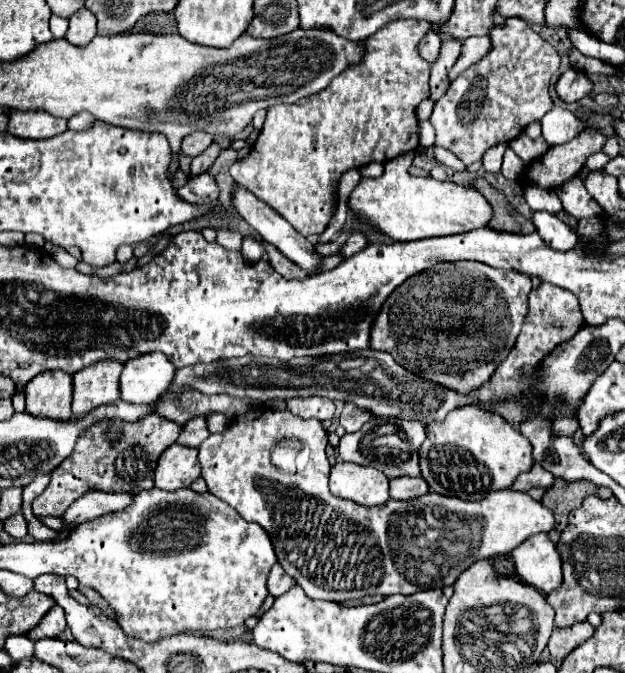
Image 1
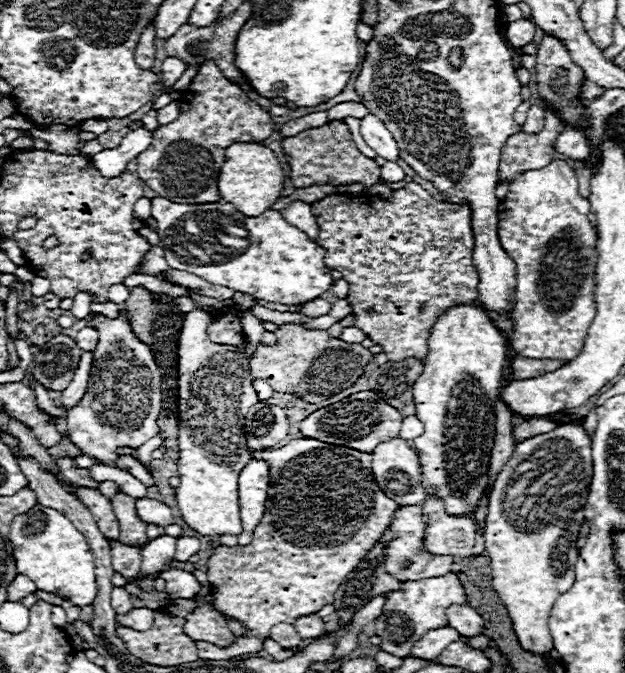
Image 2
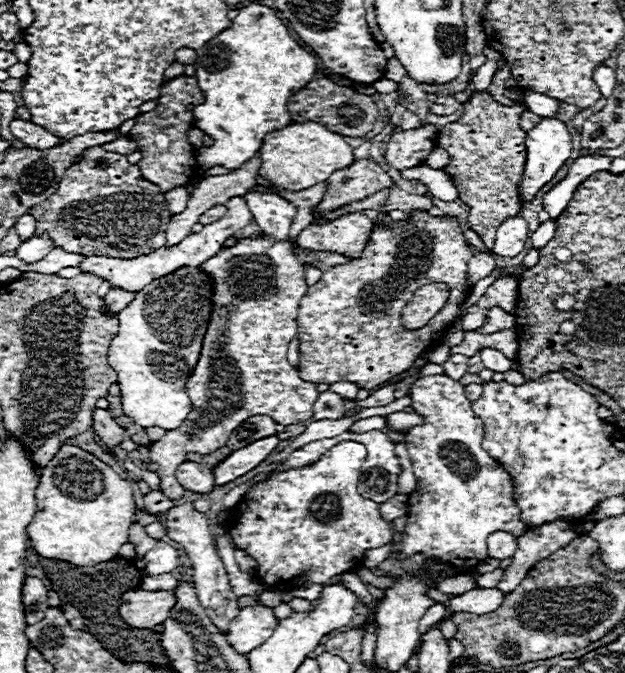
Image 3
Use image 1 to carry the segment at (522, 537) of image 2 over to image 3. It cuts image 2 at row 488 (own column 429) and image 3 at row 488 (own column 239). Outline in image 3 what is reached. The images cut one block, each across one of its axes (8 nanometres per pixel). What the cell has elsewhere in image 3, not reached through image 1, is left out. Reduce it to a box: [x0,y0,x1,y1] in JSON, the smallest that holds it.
[400,374,528,560]

